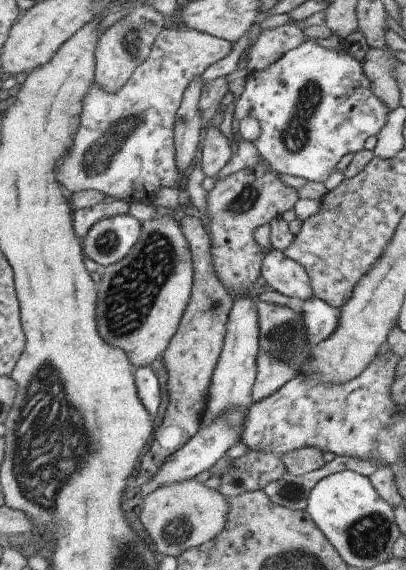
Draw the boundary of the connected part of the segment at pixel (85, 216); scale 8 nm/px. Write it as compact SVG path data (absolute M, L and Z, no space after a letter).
M108 200L102 204L96 204L93 207L77 209L75 213L75 227L78 236L83 240L87 234L101 220L116 216L118 214L128 214L130 212L130 201Z

